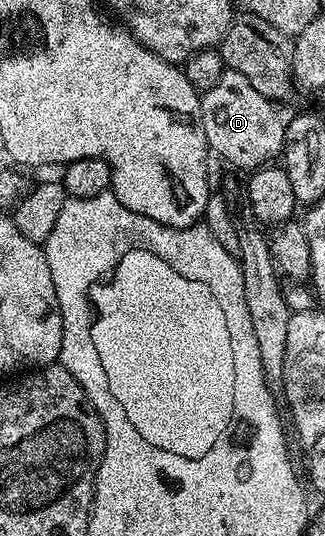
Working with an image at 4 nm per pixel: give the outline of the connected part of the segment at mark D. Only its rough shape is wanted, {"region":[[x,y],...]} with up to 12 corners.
{"region":[[243,73],[201,95],[210,148],[244,173],[285,150],[286,120]]}

